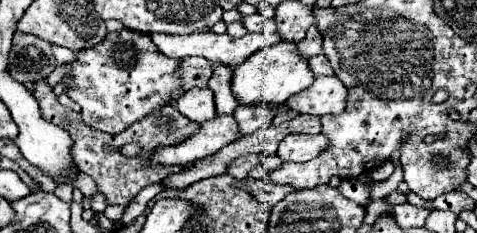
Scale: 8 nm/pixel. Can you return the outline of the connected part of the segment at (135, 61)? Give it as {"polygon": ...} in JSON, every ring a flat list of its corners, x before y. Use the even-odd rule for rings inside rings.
{"polygon":[[123,28,121,32,107,34,97,48,79,50,75,54,77,62,71,64,71,76,63,82,71,84,67,90,69,98,81,106,83,122,95,130,119,134,153,112,153,108,165,106,183,94,181,82,175,76,179,60,157,54,157,48,145,34]]}

